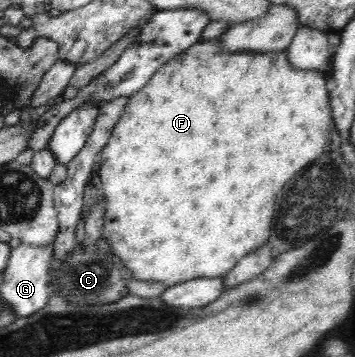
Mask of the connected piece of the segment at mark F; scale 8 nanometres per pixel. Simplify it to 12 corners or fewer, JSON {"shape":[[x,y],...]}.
{"shape":[[198,40],[98,154],[134,280],[223,278],[324,154],[321,71]]}

